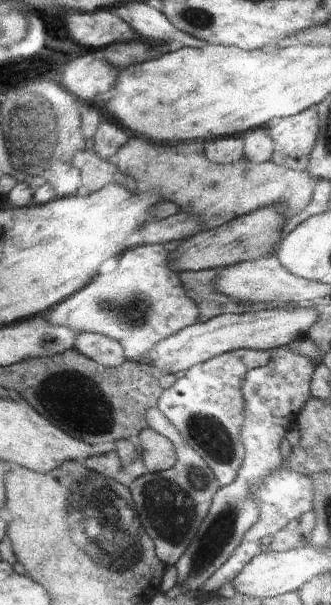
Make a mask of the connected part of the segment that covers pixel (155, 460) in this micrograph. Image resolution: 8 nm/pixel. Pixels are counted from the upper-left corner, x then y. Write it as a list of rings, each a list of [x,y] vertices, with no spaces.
[[[147,427],[142,429],[136,438],[141,445],[141,459],[154,475],[160,471],[170,470],[176,464],[176,451],[172,441],[164,435]]]

